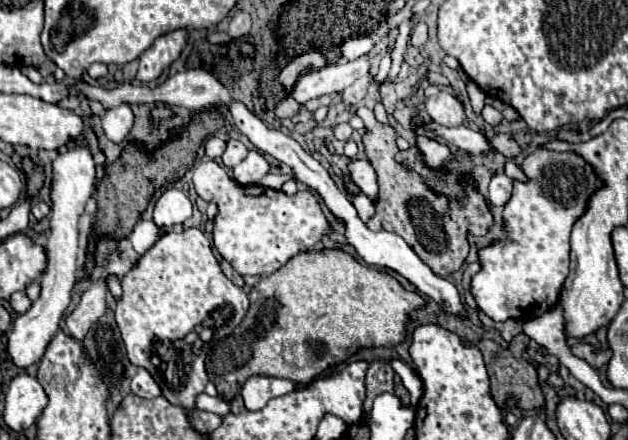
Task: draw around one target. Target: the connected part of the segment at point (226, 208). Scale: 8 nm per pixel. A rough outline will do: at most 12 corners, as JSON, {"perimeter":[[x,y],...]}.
{"perimeter":[[198,164],[218,204],[212,242],[240,276],[268,276],[330,232],[310,190],[238,186]]}

